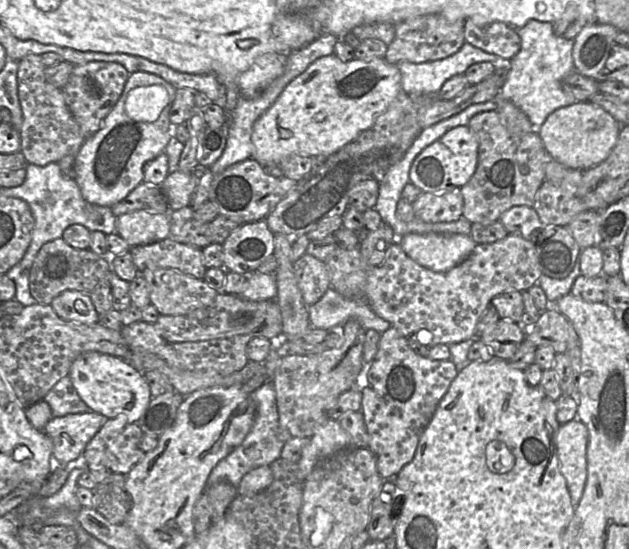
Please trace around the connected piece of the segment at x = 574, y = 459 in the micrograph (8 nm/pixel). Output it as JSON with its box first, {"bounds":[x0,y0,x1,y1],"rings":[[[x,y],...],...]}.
{"bounds":[557,418,588,508],"rings":[[[579,418],[560,425],[557,434],[560,471],[566,479],[574,508],[582,498],[587,480],[588,441],[588,429]]]}

